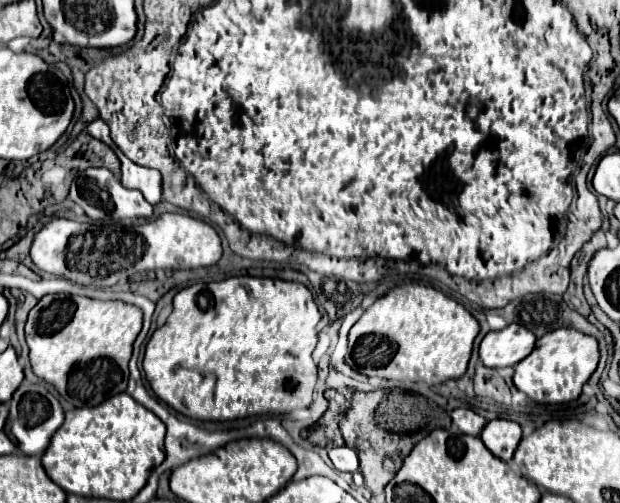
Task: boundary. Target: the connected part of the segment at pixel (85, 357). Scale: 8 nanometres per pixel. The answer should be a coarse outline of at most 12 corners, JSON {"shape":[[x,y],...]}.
{"shape":[[46,295],[34,373],[74,407],[124,393],[142,311]]}

